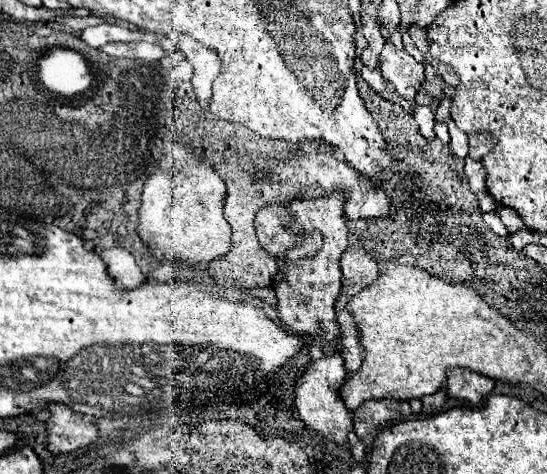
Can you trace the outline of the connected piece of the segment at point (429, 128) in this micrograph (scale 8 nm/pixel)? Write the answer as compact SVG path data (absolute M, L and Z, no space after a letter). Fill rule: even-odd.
M418 105L415 108L415 122L419 126L419 132L427 138L435 138L434 126L435 126L435 115L434 111L429 106Z

